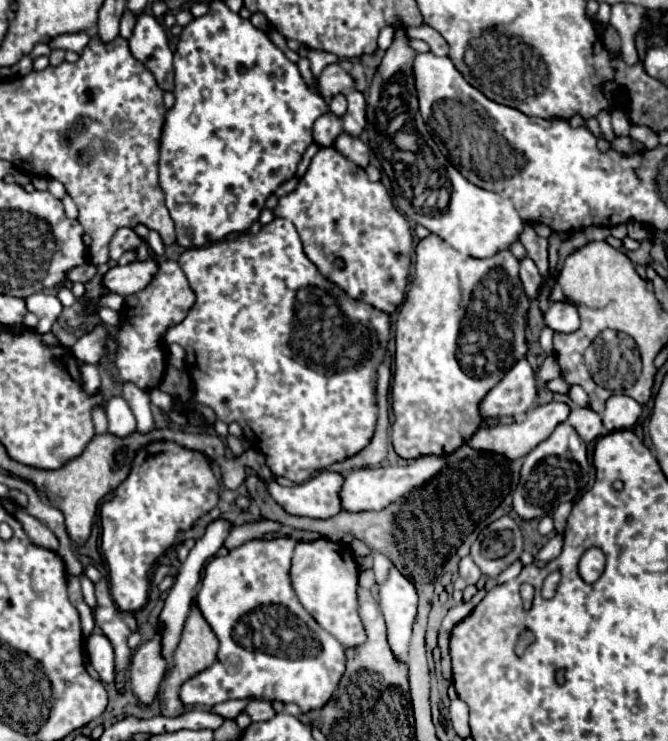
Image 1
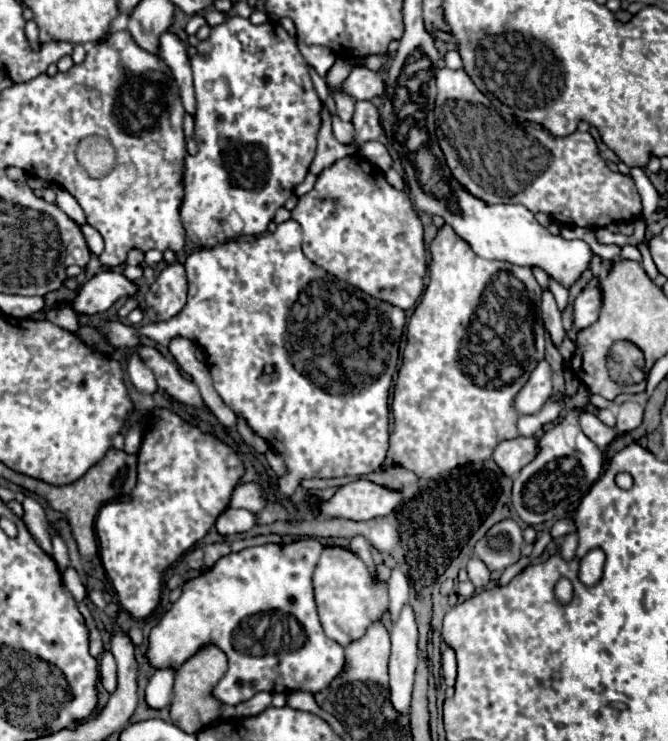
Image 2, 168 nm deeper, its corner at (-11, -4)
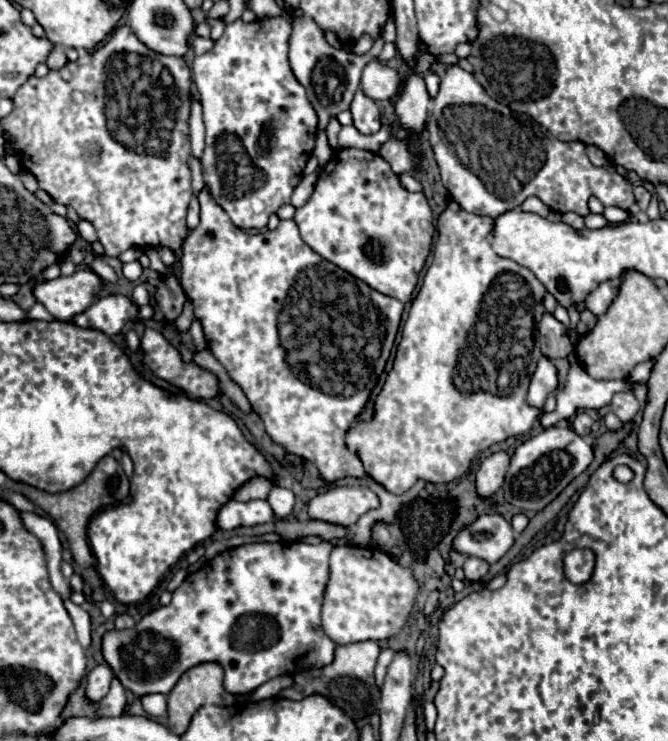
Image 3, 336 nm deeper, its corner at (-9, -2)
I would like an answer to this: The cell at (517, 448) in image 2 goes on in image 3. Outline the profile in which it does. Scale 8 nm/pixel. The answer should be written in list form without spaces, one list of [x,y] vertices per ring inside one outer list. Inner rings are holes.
[[[499,450],[499,452],[489,454],[477,470],[477,480],[475,480],[477,496],[491,498],[503,486],[507,468],[509,468],[509,454],[507,452]]]

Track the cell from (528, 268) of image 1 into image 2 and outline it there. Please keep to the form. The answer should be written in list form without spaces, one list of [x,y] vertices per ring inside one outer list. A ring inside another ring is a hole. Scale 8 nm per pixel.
[[[543,290],[543,296],[541,296],[541,318],[545,322],[545,328],[549,330],[551,338],[555,344],[559,344],[565,336],[565,330],[563,330],[563,324],[561,324],[561,312],[555,304],[555,298],[551,294],[551,290]]]

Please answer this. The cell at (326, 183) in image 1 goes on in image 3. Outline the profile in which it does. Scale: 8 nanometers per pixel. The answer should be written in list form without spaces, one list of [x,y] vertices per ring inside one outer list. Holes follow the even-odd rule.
[[[343,148],[333,154],[335,156],[329,160],[329,164],[321,168],[311,200],[303,208],[297,208],[295,222],[299,226],[301,238],[325,260],[367,282],[373,290],[397,298],[405,304],[411,300],[435,234],[429,202],[425,194],[405,190],[399,182],[399,176],[389,168],[389,162],[379,154],[357,148]]]

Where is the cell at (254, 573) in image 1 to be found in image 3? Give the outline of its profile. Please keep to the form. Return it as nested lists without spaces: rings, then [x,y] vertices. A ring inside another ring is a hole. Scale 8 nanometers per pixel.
[[[259,542],[245,544],[233,550],[225,550],[209,560],[201,570],[187,576],[185,582],[173,592],[171,604],[161,606],[143,616],[135,628],[109,630],[101,640],[101,654],[111,672],[121,680],[123,688],[135,696],[169,694],[183,672],[199,662],[217,662],[225,670],[225,690],[231,694],[247,694],[259,688],[263,682],[281,676],[295,674],[305,668],[321,668],[333,662],[335,644],[321,628],[321,604],[325,586],[329,582],[329,552],[331,542],[307,544],[307,542]],[[157,640],[165,640],[165,648],[157,648]]]

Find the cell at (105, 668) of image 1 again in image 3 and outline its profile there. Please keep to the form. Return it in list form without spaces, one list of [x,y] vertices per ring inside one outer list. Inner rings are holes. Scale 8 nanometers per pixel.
[[[105,664],[95,666],[95,668],[87,674],[85,696],[87,696],[91,702],[99,702],[99,700],[109,692],[111,680],[113,680],[113,674],[111,674],[109,666],[105,666]]]

